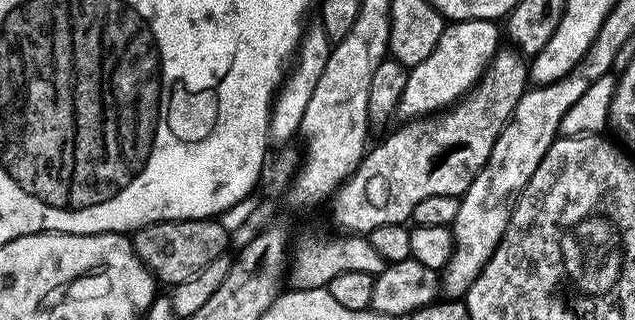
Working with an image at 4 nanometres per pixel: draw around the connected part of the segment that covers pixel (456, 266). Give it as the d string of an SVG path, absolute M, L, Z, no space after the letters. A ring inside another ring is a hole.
M602 24L597 37L589 45L587 54L564 79L546 85L535 85L524 91L521 101L517 101L517 109L511 115L511 120L497 137L493 153L489 153L489 161L477 172L469 189L459 199L457 217L453 224L454 247L441 272L441 291L447 294L444 296L466 296L467 290L503 240L515 200L525 189L529 177L537 173L537 165L541 165L545 153L559 135L559 122L563 120L563 115L581 99L585 89L589 89L593 81L614 68L616 57L617 49L613 49L611 41L607 39L605 24Z

